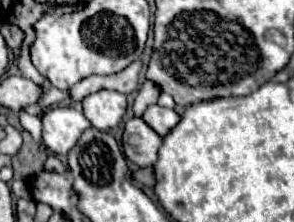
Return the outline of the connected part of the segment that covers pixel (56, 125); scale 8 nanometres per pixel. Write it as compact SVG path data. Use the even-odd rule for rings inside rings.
M72 106L48 108L42 116L42 138L50 152L66 156L90 126L88 118Z

